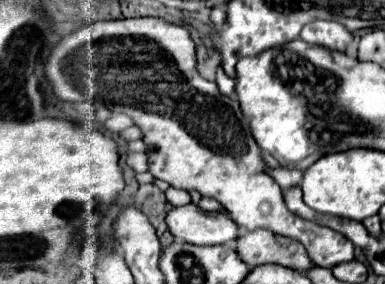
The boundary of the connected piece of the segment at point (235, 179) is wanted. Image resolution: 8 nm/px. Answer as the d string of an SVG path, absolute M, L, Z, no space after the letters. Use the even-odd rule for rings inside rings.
M130 18L130 20L108 20L84 26L68 36L64 36L50 52L44 64L44 76L50 82L54 94L66 102L90 102L102 100L112 112L122 112L134 120L142 130L142 140L148 154L148 170L154 178L166 180L174 188L198 190L202 196L218 200L232 216L232 220L242 230L266 228L276 234L298 240L308 250L308 258L314 266L334 268L338 262L348 262L354 258L354 244L332 228L320 226L316 222L298 218L288 212L282 198L282 188L264 174L264 162L260 158L262 150L254 142L248 120L240 110L236 96L222 96L216 82L204 80L196 72L196 52L194 42L184 26L166 22L162 18ZM268 202L270 212L262 214L260 206Z

